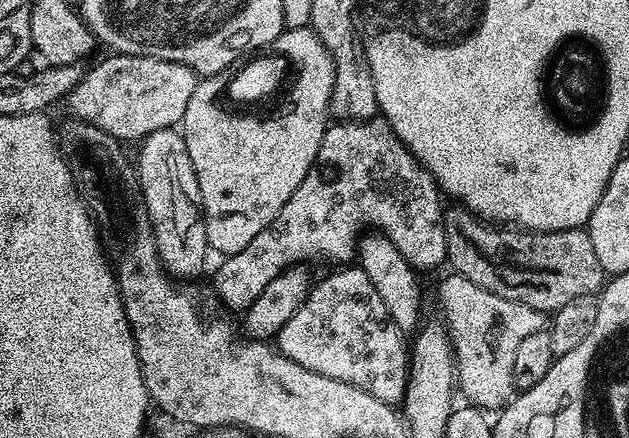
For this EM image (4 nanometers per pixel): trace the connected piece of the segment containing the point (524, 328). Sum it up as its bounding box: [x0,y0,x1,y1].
[437,274,547,412]

